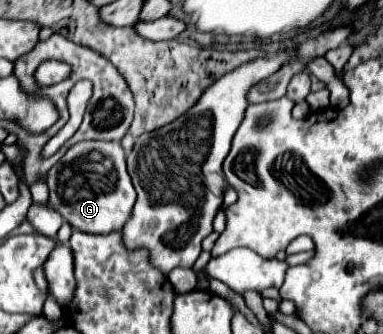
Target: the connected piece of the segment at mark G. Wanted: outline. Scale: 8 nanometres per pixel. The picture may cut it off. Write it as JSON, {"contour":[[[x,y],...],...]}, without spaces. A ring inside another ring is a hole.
{"contour":[[[81,141],[73,145],[61,161],[49,169],[47,181],[51,207],[83,233],[111,233],[123,229],[137,199],[119,141]]]}

